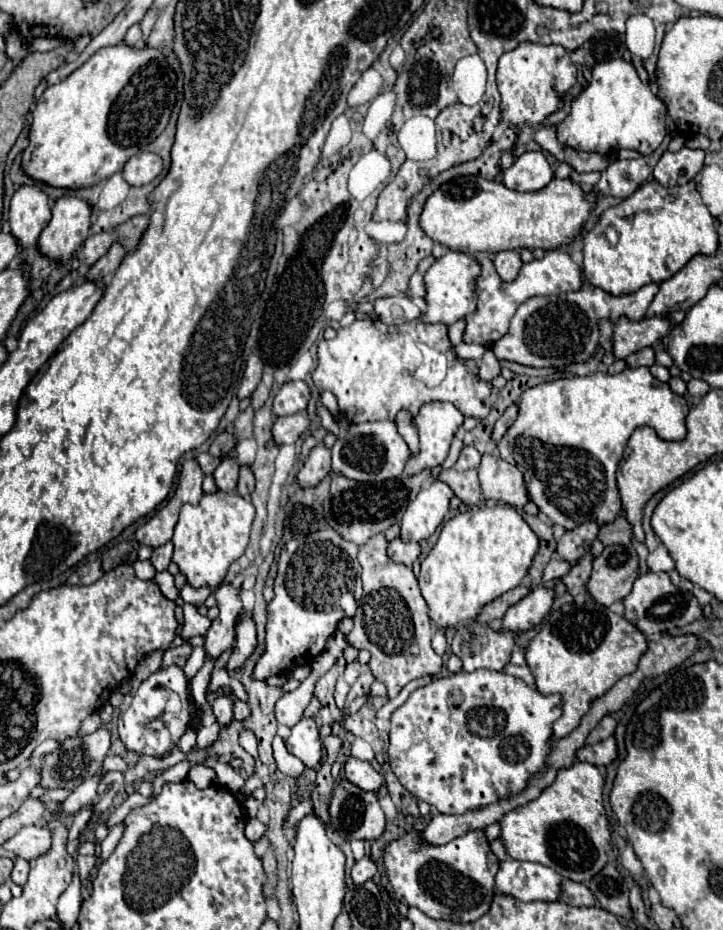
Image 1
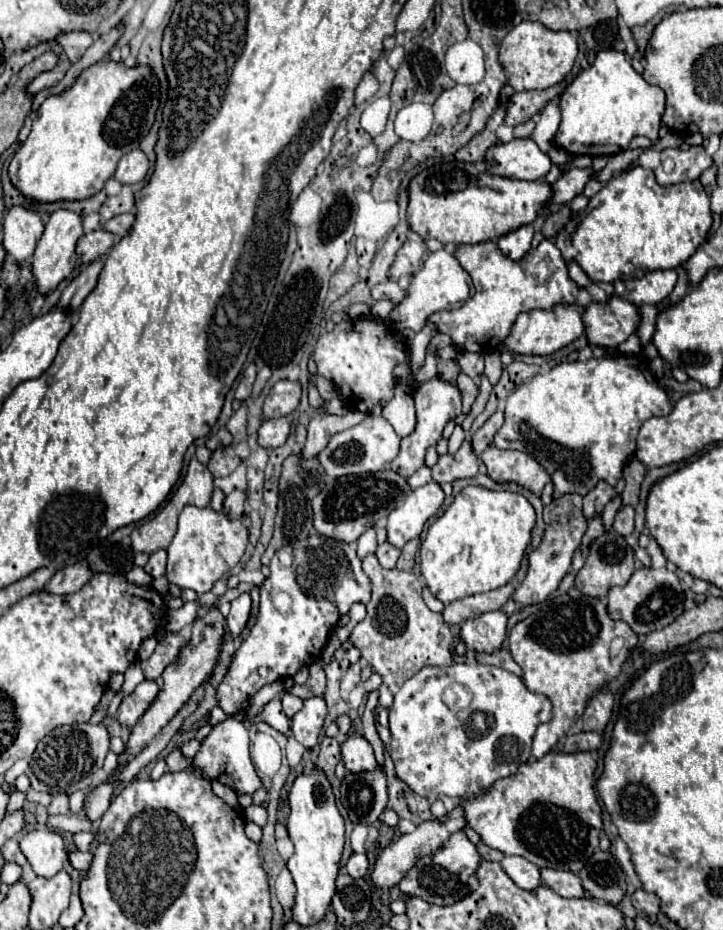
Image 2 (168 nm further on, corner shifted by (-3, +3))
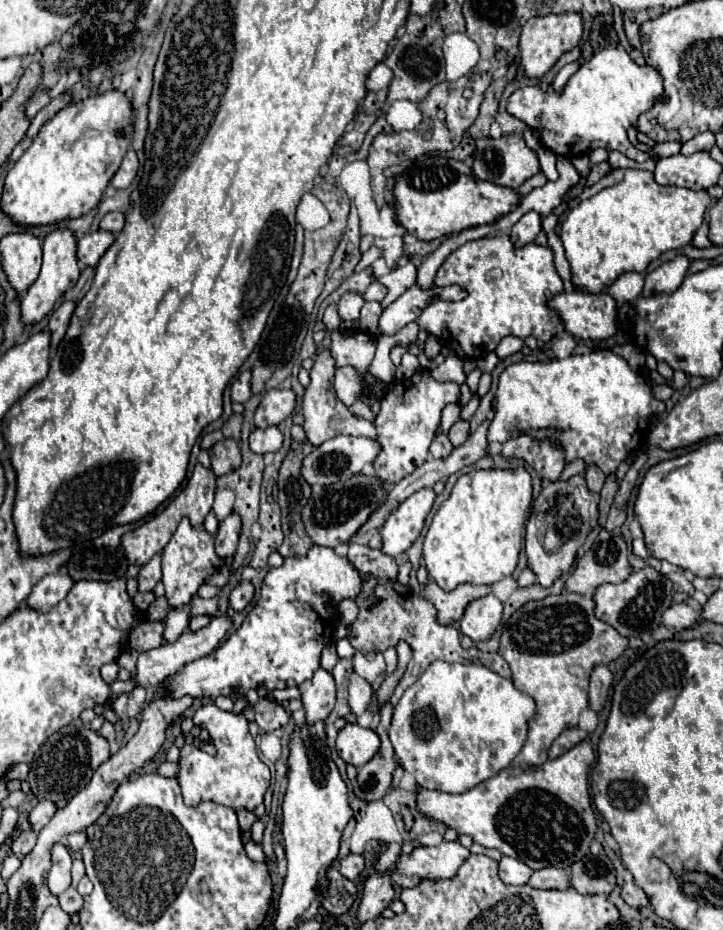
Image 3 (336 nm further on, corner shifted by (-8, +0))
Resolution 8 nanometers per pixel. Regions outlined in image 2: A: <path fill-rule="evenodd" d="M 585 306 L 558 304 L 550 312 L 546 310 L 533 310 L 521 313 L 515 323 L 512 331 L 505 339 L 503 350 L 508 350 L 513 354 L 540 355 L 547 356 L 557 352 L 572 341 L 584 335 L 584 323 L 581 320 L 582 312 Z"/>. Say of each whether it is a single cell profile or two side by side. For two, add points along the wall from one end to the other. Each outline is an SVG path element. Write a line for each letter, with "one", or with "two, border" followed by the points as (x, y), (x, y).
A: one

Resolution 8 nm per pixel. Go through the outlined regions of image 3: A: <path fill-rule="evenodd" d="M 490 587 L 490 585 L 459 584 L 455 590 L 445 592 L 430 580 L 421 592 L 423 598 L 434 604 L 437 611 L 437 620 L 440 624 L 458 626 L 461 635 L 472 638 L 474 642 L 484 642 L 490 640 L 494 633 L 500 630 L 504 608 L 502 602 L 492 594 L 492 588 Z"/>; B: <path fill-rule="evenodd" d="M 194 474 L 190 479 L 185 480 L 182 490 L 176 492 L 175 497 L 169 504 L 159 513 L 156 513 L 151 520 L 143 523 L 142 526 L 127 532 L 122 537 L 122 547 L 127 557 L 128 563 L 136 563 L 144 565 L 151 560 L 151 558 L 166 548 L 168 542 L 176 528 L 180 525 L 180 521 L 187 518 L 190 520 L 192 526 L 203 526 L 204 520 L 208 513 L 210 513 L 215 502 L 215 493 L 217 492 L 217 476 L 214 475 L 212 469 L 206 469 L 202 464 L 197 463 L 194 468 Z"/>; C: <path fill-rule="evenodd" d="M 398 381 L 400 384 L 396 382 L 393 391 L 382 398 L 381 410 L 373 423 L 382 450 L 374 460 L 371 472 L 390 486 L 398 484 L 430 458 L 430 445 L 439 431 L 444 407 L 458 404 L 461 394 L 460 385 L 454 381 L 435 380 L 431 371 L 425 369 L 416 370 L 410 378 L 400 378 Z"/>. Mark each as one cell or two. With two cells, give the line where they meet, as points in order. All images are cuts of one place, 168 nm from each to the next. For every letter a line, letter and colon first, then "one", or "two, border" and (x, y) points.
A: two, border (491, 593), (489, 592), (472, 600), (465, 607), (458, 625)
B: one
C: one

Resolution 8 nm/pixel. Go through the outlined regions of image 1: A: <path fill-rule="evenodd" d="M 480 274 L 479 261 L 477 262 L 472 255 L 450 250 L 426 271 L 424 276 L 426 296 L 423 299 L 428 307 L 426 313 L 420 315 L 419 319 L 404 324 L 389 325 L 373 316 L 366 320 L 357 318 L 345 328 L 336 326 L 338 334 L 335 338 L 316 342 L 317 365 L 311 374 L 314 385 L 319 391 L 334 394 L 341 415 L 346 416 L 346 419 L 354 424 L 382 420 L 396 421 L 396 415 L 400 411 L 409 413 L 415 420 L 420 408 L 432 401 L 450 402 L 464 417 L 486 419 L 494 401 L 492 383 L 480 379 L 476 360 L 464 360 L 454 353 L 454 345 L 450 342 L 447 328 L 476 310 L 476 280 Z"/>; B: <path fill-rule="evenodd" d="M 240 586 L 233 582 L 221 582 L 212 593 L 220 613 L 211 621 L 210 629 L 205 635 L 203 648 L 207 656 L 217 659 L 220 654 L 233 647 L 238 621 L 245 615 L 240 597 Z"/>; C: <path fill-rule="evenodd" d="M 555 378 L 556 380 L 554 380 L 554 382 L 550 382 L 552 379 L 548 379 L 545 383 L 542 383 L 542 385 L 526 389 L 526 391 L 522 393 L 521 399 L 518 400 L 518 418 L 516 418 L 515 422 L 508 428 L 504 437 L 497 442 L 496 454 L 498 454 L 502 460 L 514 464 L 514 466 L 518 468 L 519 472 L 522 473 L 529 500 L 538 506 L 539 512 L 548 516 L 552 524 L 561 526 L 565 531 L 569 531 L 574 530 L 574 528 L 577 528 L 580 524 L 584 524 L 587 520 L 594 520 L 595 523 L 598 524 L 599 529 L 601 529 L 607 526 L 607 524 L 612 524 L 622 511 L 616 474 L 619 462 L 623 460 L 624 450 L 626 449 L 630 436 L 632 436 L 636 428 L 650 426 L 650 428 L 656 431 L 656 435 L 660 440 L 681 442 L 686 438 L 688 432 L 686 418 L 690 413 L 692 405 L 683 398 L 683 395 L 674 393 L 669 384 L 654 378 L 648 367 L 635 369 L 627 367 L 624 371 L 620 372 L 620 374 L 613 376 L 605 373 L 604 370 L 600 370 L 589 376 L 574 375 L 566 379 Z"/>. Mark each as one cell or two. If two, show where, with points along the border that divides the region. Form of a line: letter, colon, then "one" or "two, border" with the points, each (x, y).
A: two, border (418, 319), (424, 322), (440, 322), (446, 327)
B: one
C: one

